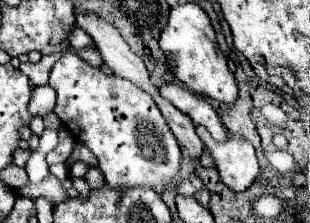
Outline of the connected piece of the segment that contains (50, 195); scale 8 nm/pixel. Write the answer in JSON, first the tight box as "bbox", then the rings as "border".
{"bbox":[16,175,68,207],"border":[[[48,175],[44,181],[40,183],[28,183],[20,189],[16,189],[20,197],[28,197],[28,199],[38,199],[38,197],[44,197],[48,199],[54,207],[64,203],[68,199],[68,191],[62,187],[62,181],[56,179],[54,175]]]}

